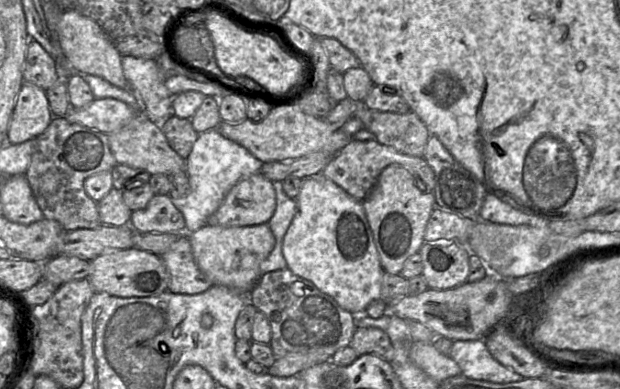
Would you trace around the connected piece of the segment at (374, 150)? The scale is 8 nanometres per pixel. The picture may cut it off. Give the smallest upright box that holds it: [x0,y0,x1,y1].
[321,139,435,201]

